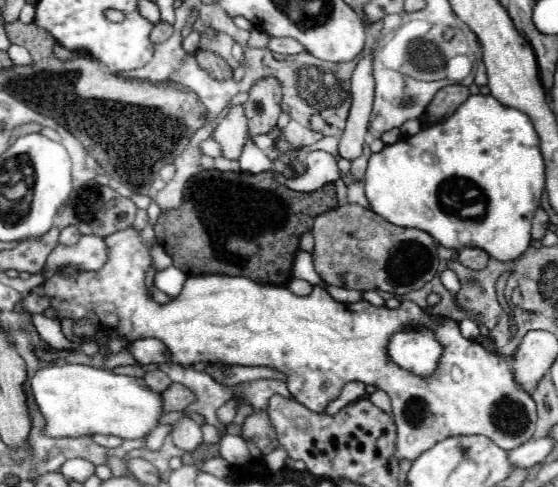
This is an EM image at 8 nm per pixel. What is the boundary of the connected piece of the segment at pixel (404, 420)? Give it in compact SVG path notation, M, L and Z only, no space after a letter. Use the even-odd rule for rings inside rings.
M127 228L127 230L115 232L113 236L107 236L105 242L107 242L107 248L109 248L109 260L105 262L105 266L103 266L101 270L97 270L97 272L81 272L81 274L75 276L75 278L65 278L65 276L61 276L61 274L55 274L55 276L47 278L41 286L37 286L37 288L35 288L35 290L33 290L33 292L31 292L21 304L19 304L19 310L27 310L29 314L35 314L35 312L43 312L43 310L47 310L49 306L53 306L53 308L57 310L59 318L63 318L63 316L71 316L71 318L79 320L79 318L89 316L89 318L91 318L89 324L75 324L75 334L77 334L77 336L85 336L85 338L91 338L91 336L97 332L103 344L105 344L105 332L107 332L107 330L115 330L123 342L133 342L133 340L137 340L137 338L157 338L157 340L165 342L165 346L167 346L169 352L171 352L173 362L175 362L175 364L181 364L181 366L189 366L189 364L195 364L195 362L219 362L219 364L267 366L267 368L273 368L273 370L285 374L285 378L287 378L285 384L287 384L291 396L293 396L299 404L303 404L305 408L309 408L311 412L323 412L325 406L327 406L327 402L336 398L338 392L343 386L345 386L345 384L347 384L347 382L373 384L375 388L379 388L379 390L383 390L383 392L387 392L387 394L391 396L391 404L393 404L393 420L395 420L395 424L397 424L397 450L395 450L395 456L397 456L399 460L415 460L417 456L421 456L421 452L433 448L437 442L441 442L441 440L445 440L445 438L449 438L449 436L471 436L471 434L481 434L481 436L487 436L489 440L493 440L499 448L503 448L503 450L513 450L513 448L525 444L525 442L533 436L533 432L535 432L535 420L537 420L537 414L535 414L535 402L533 402L533 398L531 398L527 392L523 392L523 390L513 382L513 374L511 374L511 366L509 366L509 362L503 360L503 358L499 358L499 356L495 356L493 352L487 352L479 342L463 338L461 332L459 332L459 324L457 324L455 320L447 318L447 322L441 324L441 326L439 326L439 324L433 324L433 322L425 316L425 312L423 312L415 302L403 300L403 302L399 304L399 308L385 308L385 306L383 306L383 308L377 308L377 306L371 306L371 303L365 300L360 300L351 304L343 304L341 302L335 302L335 300L333 300L333 298L331 298L321 286L315 286L313 292L311 292L309 296L297 296L297 294L293 294L287 286L285 286L285 288L277 288L277 284L257 284L255 280L249 280L249 278L243 278L243 276L211 274L190 275L182 288L181 294L179 294L177 298L169 300L167 304L157 304L153 298L147 296L147 288L145 288L145 270L147 270L149 264L151 264L151 256L149 256L149 250L141 244L137 232L135 232L133 228ZM413 326L415 326L415 328L431 328L431 330L437 334L437 338L439 338L439 342L443 344L443 348L445 348L443 356L441 356L441 360L439 360L437 372L435 372L433 376L429 376L429 378L417 378L417 376L413 376L413 374L401 370L401 368L395 366L395 364L389 360L389 356L387 356L387 340L389 340L389 336L391 336L393 332L397 332L397 330L405 330L405 328L413 328Z

